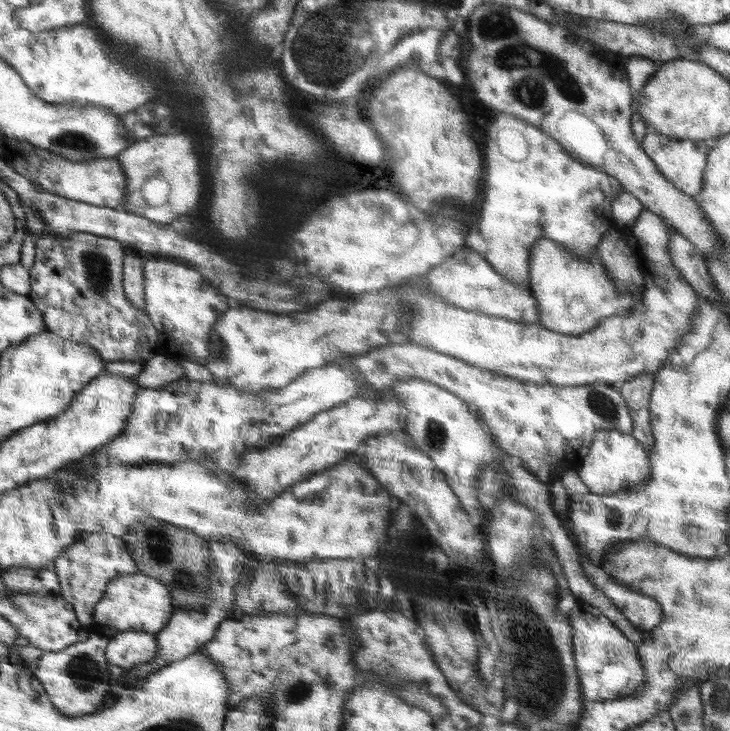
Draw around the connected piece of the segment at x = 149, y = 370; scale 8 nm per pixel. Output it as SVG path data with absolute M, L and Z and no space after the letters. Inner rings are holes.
M162 355L154 356L146 362L144 372L135 377L138 387L142 389L164 388L166 384L180 380L184 377L184 369L176 364L173 358L169 359Z

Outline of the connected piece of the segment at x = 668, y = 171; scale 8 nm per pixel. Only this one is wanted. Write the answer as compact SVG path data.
M648 128L647 135L641 142L646 154L677 189L690 196L694 196L701 191L709 149L707 142L669 137L665 134L658 134L654 129L650 128Z

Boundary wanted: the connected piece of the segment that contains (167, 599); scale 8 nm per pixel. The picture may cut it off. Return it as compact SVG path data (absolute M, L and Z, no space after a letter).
M139 571L134 574L120 574L111 578L104 596L96 604L91 630L109 639L117 632L126 630L154 634L168 625L173 611L171 596L169 596L168 587L164 586L164 583Z

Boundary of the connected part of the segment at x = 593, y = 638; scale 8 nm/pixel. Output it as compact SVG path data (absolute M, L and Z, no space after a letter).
M578 600L568 613L572 627L572 646L584 702L621 699L639 691L645 674L641 665L638 645L626 638L610 619L585 601Z

